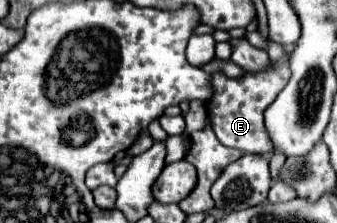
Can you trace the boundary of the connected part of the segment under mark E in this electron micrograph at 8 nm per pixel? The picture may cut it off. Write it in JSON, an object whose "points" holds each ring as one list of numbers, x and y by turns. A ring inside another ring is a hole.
{"points":[[273,65,271,69,251,75,245,73,241,79,227,79,223,73,213,73,213,87,215,93,213,97,205,103,213,131,217,139,233,149,239,149,241,153,251,153,251,155,267,155,273,151,273,141,265,129,263,113,265,109,275,101,277,93,287,85,289,77,289,67,287,65]]}

